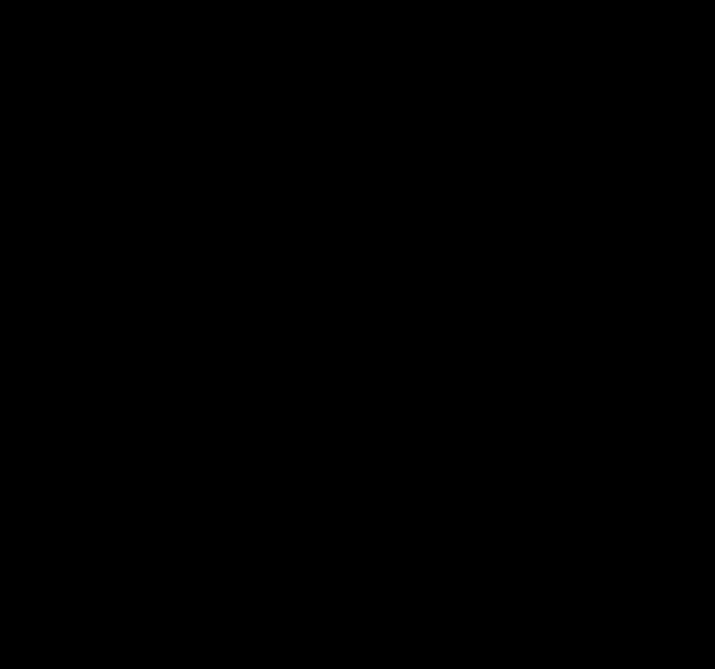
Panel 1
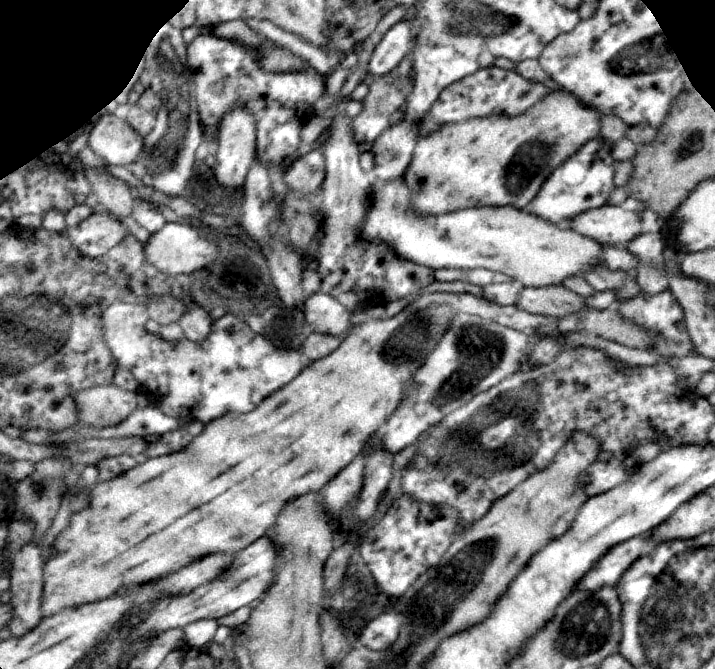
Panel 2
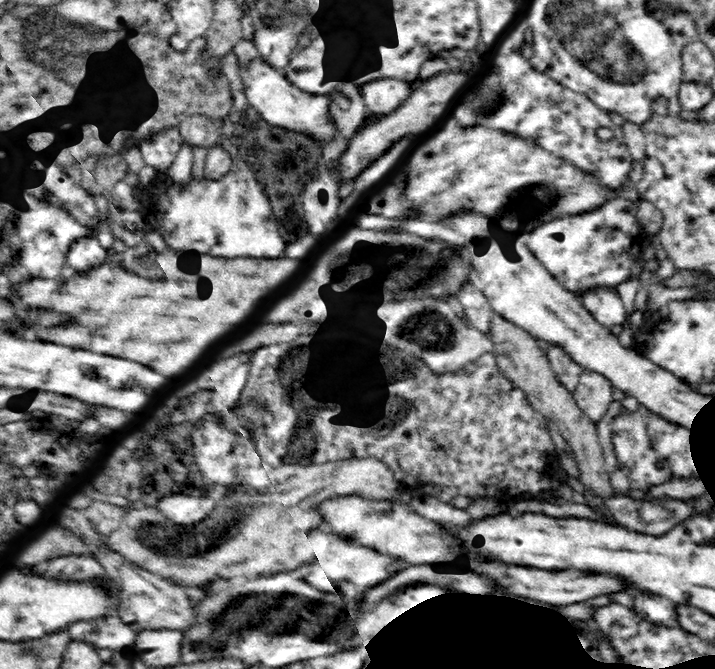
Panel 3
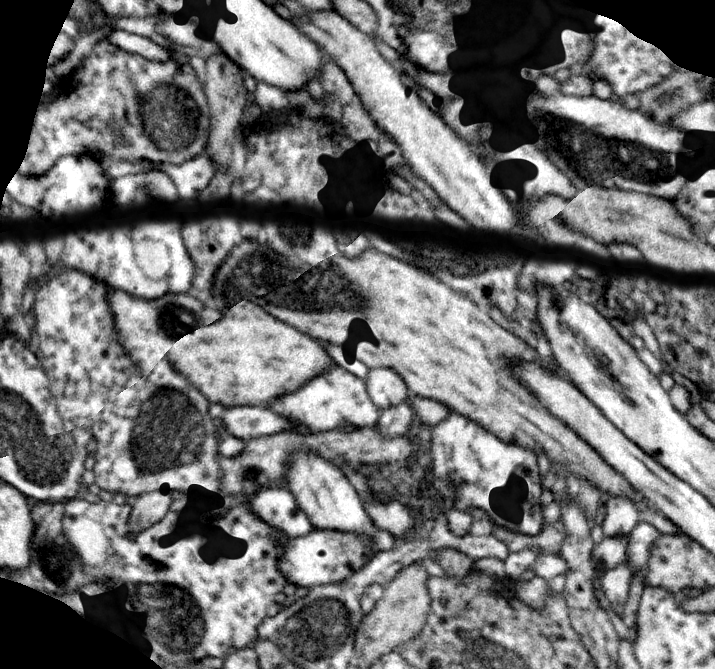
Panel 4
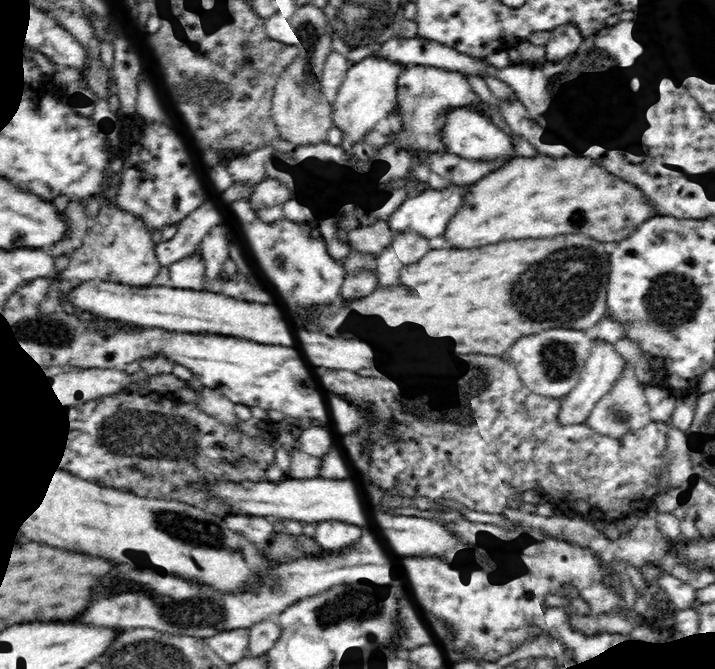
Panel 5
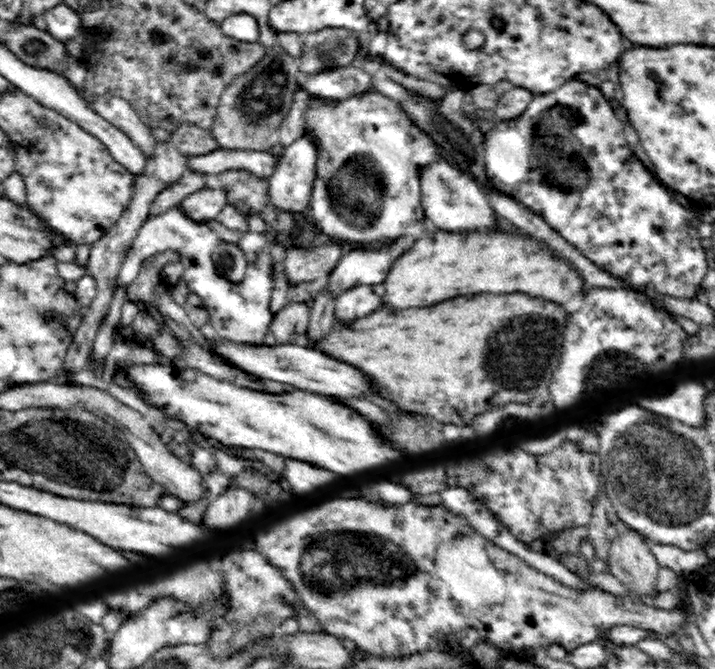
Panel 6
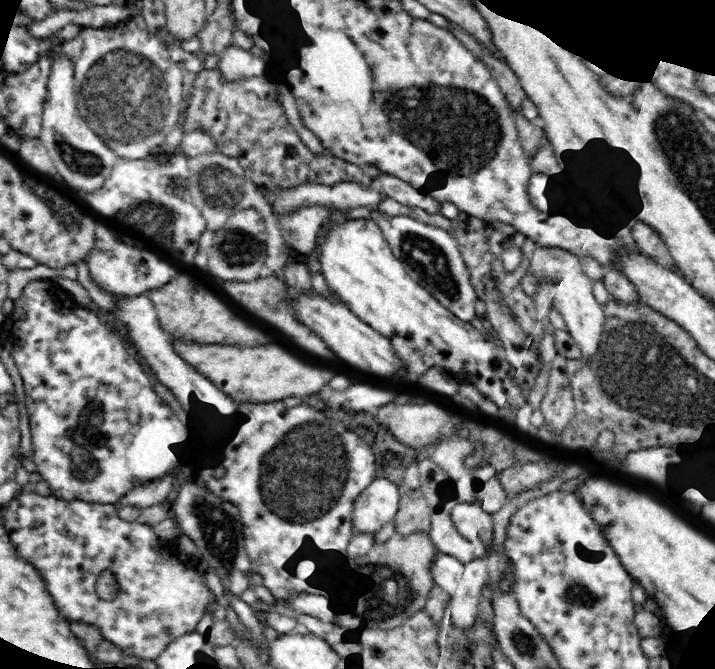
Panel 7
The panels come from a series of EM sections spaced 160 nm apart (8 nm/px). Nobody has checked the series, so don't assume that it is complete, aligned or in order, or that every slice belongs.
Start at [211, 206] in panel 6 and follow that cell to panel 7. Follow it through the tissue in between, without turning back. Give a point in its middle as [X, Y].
[472, 520]

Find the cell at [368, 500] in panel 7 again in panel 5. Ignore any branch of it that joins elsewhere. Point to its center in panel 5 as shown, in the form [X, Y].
[369, 93]

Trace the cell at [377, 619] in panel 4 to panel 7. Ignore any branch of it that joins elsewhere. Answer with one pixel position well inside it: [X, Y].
[380, 589]

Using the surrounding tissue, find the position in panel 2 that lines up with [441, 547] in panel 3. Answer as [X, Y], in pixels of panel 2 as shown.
[631, 517]

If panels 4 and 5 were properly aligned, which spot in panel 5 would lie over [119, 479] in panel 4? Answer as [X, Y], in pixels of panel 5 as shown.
[616, 40]

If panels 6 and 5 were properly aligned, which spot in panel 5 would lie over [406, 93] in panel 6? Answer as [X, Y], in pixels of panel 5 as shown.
[442, 52]

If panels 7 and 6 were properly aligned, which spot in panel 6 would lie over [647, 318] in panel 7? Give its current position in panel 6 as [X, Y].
[107, 490]

